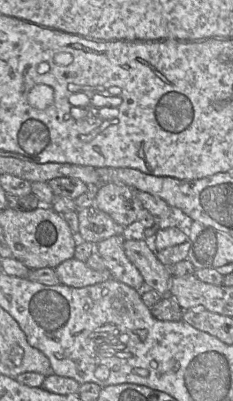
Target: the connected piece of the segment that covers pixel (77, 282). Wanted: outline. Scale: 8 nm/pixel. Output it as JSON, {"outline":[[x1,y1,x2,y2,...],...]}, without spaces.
{"outline":[[74,258,61,263,55,272,61,284,74,288,92,286,111,278,108,270,95,271]]}

